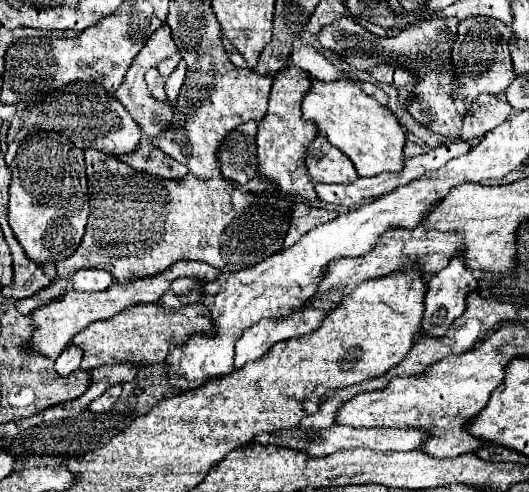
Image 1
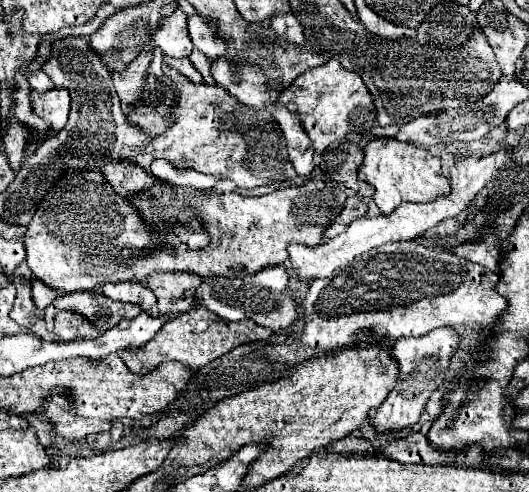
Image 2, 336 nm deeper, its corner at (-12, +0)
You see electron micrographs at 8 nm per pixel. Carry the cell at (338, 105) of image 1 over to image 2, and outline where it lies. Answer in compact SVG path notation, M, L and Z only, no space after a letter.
M376 137L366 143L364 161L358 167L358 177L376 189L374 201L384 215L392 213L402 201L428 203L451 189L448 177L442 173L440 157L434 157L426 149L398 141L394 137Z

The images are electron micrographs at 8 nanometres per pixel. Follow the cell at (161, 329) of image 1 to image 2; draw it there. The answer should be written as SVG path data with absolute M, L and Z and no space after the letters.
M192 307L188 313L168 319L148 345L144 345L140 349L120 351L120 357L132 373L148 373L154 367L158 367L162 361L178 361L190 369L200 369L206 363L222 357L224 353L232 351L234 347L238 347L242 343L256 341L256 339L268 339L270 335L272 335L270 329L260 327L254 321L230 323L230 321L224 321L224 319L208 313L206 307Z

